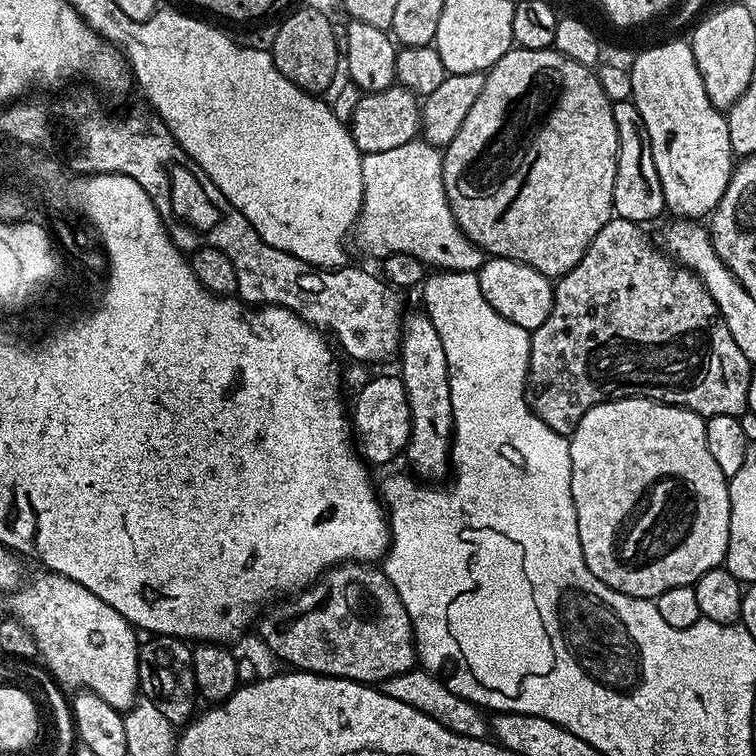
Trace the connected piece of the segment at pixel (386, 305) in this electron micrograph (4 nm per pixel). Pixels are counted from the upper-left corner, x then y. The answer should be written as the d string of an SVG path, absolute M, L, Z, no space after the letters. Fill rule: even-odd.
M264 240L260 244L260 256L240 256L240 252L236 252L236 292L245 305L288 308L317 329L327 330L329 333L332 331L336 335L335 343L340 343L345 354L356 360L388 360L391 356L393 359L400 351L402 325L406 315L406 307L400 301L401 293L377 273L376 277L364 268L348 267L319 269L270 246Z

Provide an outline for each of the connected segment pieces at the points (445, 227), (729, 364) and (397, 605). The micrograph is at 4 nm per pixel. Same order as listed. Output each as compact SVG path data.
M420 138L411 140L406 146L394 146L394 150L382 150L363 157L364 205L354 223L354 240L356 236L357 246L366 255L383 258L390 254L410 254L432 270L443 270L448 274L479 273L486 253L483 248L470 242L470 238L466 238L464 231L456 225L444 189L443 165L441 149Z
M613 215L611 220L594 234L594 242L582 254L578 266L574 266L555 281L552 291L552 309L542 322L532 331L532 341L530 342L530 366L528 367L528 382L530 385L530 403L533 412L550 426L559 436L571 437L572 431L582 422L582 414L594 406L598 406L607 400L621 400L627 396L644 396L647 400L657 400L663 404L673 404L679 408L689 408L691 412L705 418L717 416L718 414L730 414L740 417L743 412L747 412L746 390L750 390L750 374L754 370L752 365L744 355L742 350L734 343L734 338L730 338L730 330L726 330L724 317L720 315L718 306L714 298L706 290L706 286L698 277L692 273L691 268L685 268L683 264L672 259L667 252L652 245L652 240L644 236L645 229L630 222L626 218Z
M371 563L337 564L311 586L276 603L259 617L260 636L265 646L293 669L380 686L391 676L417 667L416 640L412 636L410 614L406 614L406 606L402 606L402 598L398 598L398 590L394 590L388 575Z

